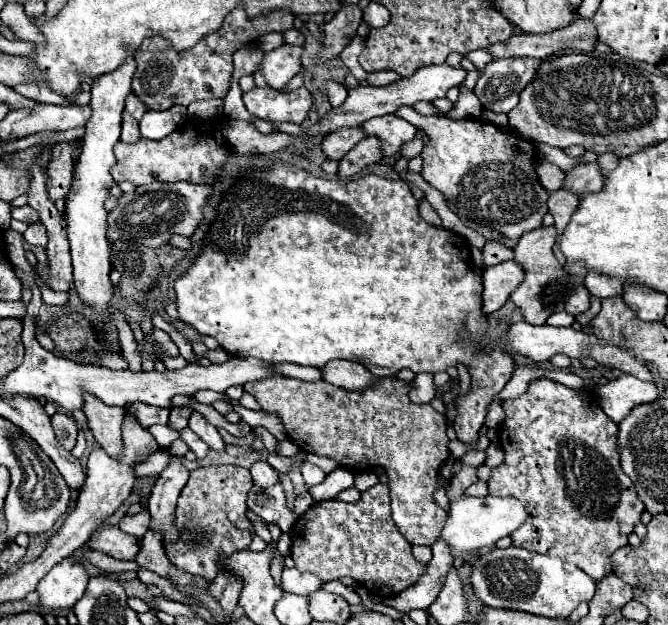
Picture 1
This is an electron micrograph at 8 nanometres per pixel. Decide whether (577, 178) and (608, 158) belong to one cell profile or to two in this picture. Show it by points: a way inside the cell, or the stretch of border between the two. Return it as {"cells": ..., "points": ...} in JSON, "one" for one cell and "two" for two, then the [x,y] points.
{"cells":"two","points":[[597,162],[599,165],[600,173],[602,174],[602,177],[604,178],[605,182]]}

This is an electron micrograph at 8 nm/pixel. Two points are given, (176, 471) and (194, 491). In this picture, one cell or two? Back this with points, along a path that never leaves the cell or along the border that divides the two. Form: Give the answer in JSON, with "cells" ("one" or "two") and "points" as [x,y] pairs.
{"cells":"two","points":[[181,534],[179,534],[179,529],[175,524],[175,512],[177,500],[181,496],[182,489],[186,486],[188,479],[190,479],[191,472]]}

